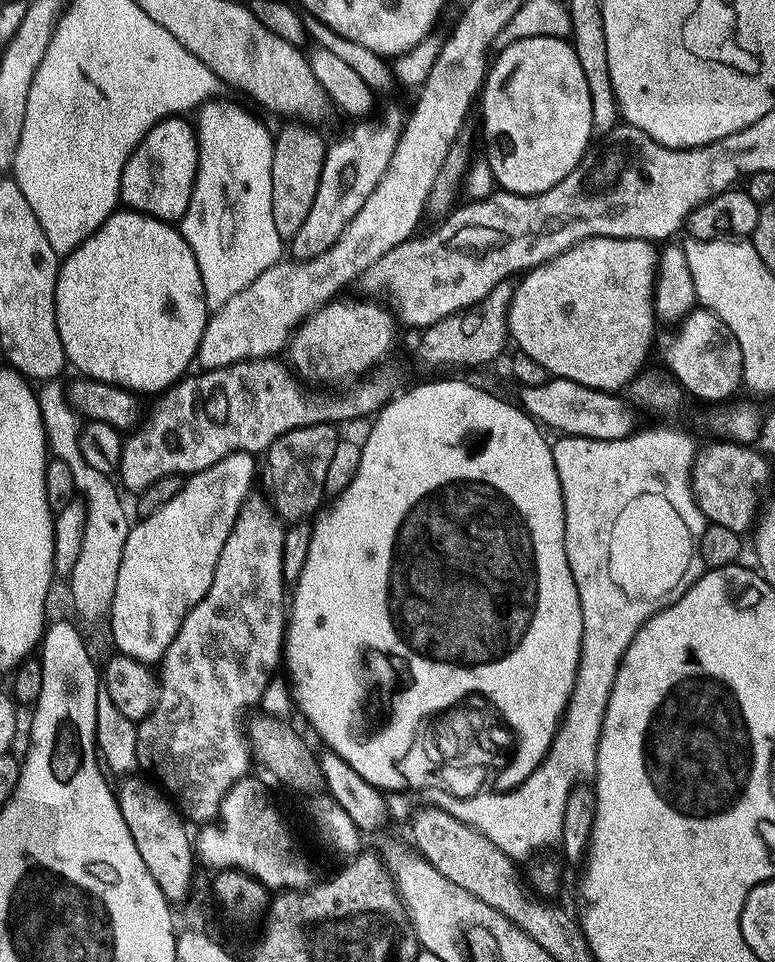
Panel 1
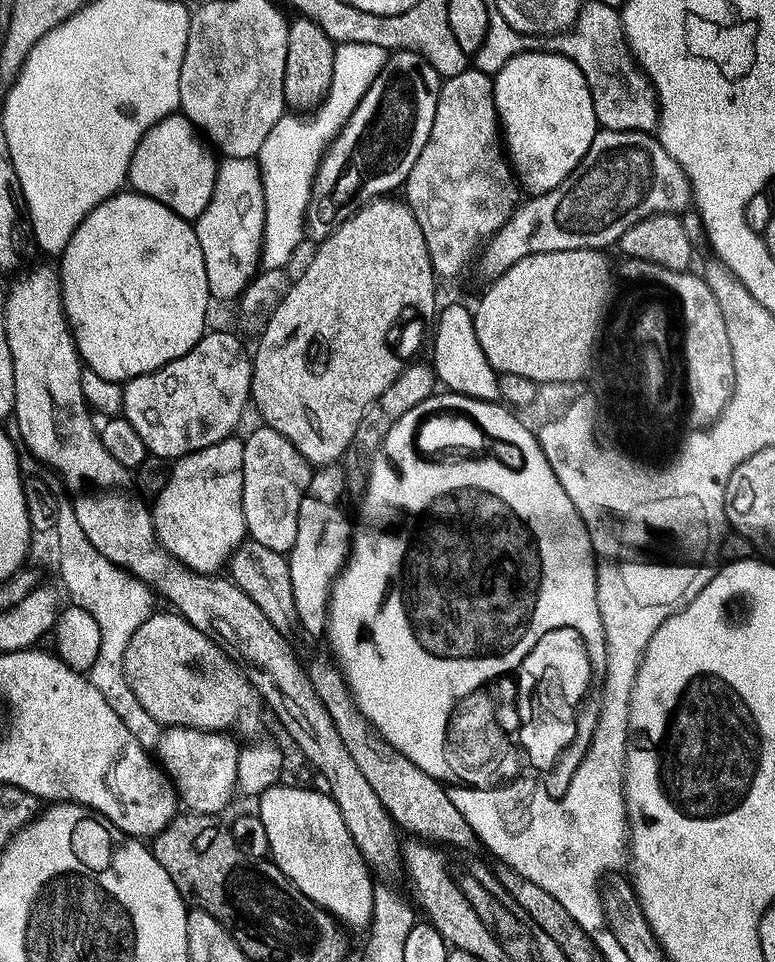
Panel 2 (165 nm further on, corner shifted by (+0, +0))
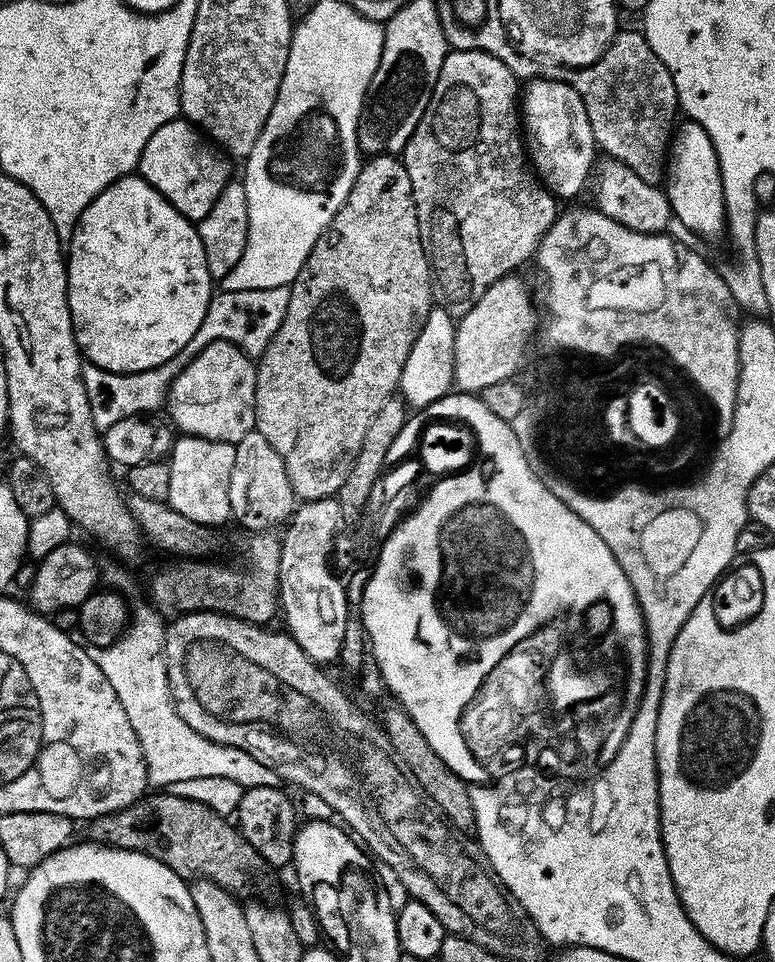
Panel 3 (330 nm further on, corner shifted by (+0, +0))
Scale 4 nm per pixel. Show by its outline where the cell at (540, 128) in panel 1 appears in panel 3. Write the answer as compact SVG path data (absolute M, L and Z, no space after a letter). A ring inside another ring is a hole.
M540 78L525 87L522 98L522 128L529 161L541 183L557 199L578 195L589 180L598 149L582 98L567 81Z

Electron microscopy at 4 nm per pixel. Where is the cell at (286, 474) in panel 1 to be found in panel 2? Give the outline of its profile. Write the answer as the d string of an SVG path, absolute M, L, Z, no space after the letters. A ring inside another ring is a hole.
M259 426L243 437L242 450L242 514L247 535L262 542L269 550L289 553L298 538L298 506L310 486L313 465L298 452L294 442L278 430Z

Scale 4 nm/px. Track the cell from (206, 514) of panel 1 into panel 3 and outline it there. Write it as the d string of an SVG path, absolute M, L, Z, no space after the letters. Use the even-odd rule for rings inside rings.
M181 435L172 445L170 459L170 494L167 503L178 514L190 518L190 522L221 526L229 523L230 470L234 470L236 446L226 442L214 442L197 436Z

